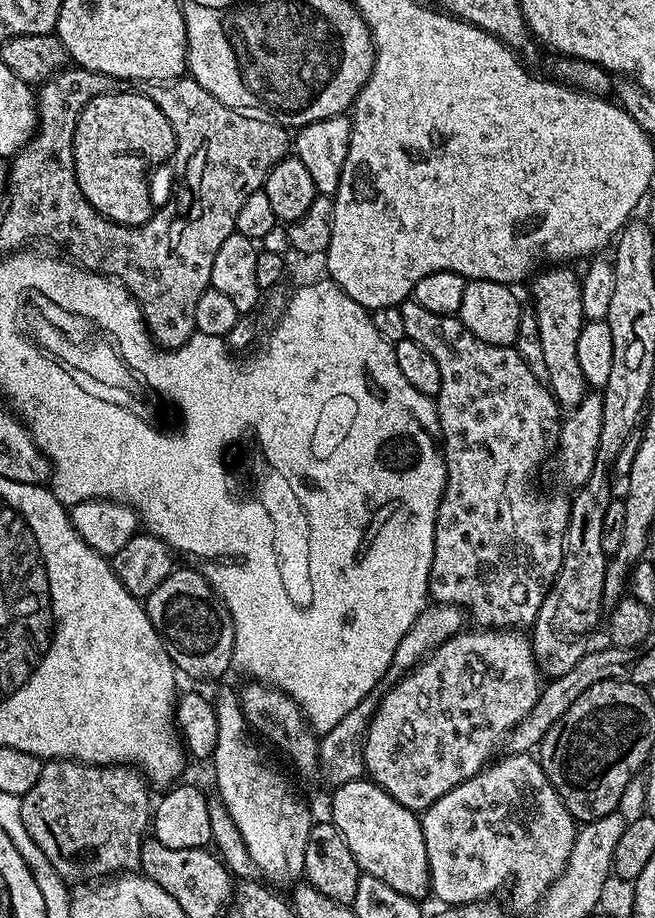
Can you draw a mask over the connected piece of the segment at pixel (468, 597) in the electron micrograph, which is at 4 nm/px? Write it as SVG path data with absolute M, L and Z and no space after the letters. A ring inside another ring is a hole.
M411 298L404 301L399 305L400 313L402 314L402 322L406 325L407 339L418 342L418 346L422 346L422 350L427 350L430 354L430 358L434 358L434 362L438 362L438 374L442 374L442 386L440 387L440 393L434 397L436 401L436 413L440 419L440 435L439 439L442 441L442 451L444 454L444 465L446 466L446 486L444 487L444 493L440 499L440 505L438 506L438 514L436 515L436 533L434 534L434 558L432 559L432 565L430 566L430 578L428 579L428 595L437 604L456 604L460 608L464 609L465 613L469 617L472 616L477 621L475 622L480 626L491 626L494 628L506 628L511 629L515 626L517 629L524 630L532 625L536 620L538 610L542 606L544 601L544 594L546 589L554 582L554 578L558 574L560 569L560 563L562 562L562 554L564 553L564 535L568 529L568 509L570 507L569 497L563 496L560 492L543 492L542 489L536 485L536 471L544 464L544 459L548 456L548 451L553 451L554 445L557 443L560 434L560 425L562 423L562 408L557 404L556 397L552 395L552 389L548 387L545 381L539 380L537 376L532 373L530 366L523 358L520 357L519 352L515 347L507 344L491 344L490 342L482 342L482 338L478 338L474 334L470 334L470 330L466 330L466 326L456 316L443 316L442 314L430 314L430 310L425 310L424 307L418 306L418 302Z

